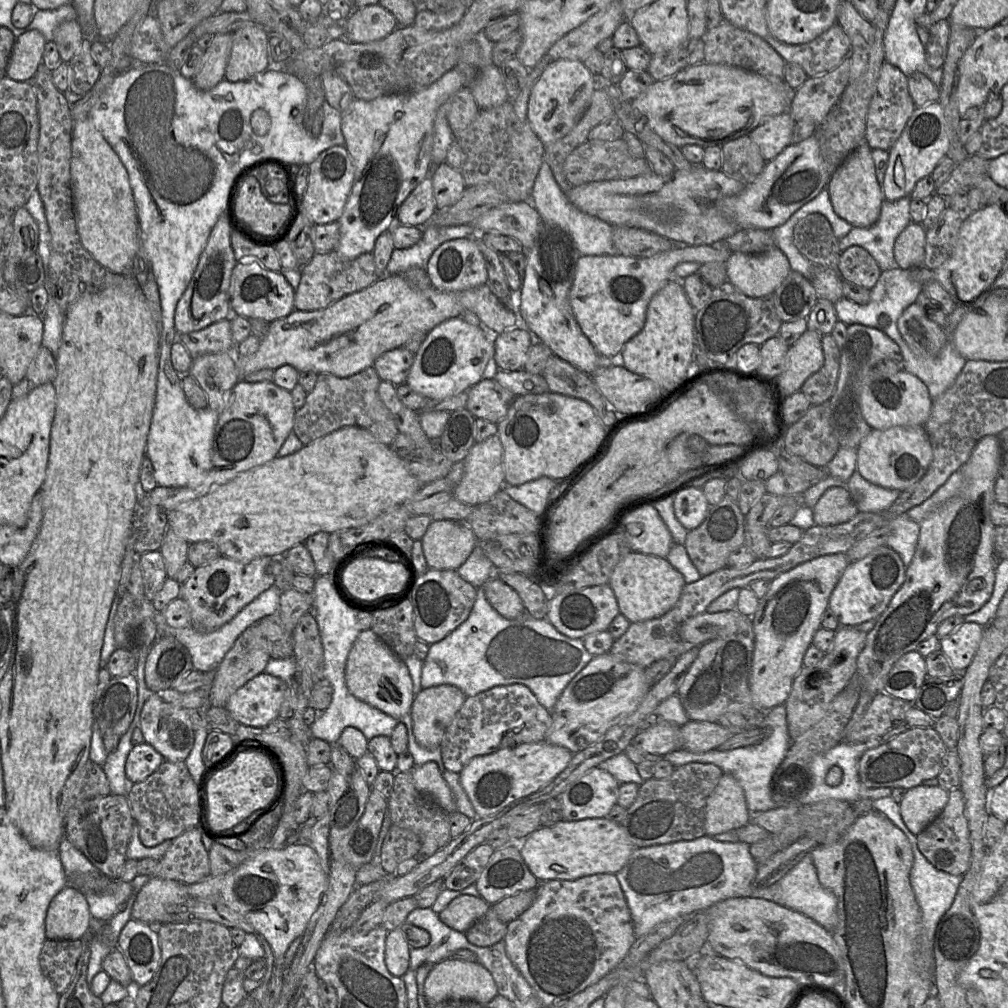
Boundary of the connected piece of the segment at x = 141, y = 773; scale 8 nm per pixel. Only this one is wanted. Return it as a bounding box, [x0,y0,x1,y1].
[125,743,165,784]

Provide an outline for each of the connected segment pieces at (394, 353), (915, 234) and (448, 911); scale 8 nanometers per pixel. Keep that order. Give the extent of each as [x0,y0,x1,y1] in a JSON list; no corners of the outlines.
[[372,347,415,386],[894,222,926,270],[438,895,490,933]]

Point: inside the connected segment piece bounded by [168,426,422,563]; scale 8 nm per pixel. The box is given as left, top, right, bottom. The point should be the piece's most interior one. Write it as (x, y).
(346, 479)

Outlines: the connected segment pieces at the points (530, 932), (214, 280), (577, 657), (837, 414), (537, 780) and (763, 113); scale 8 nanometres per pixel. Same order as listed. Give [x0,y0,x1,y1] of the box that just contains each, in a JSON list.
[[506,874,635,1007],[175,209,237,334],[422,544,594,713],[828,324,903,449],[459,741,574,818],[631,63,795,148]]

